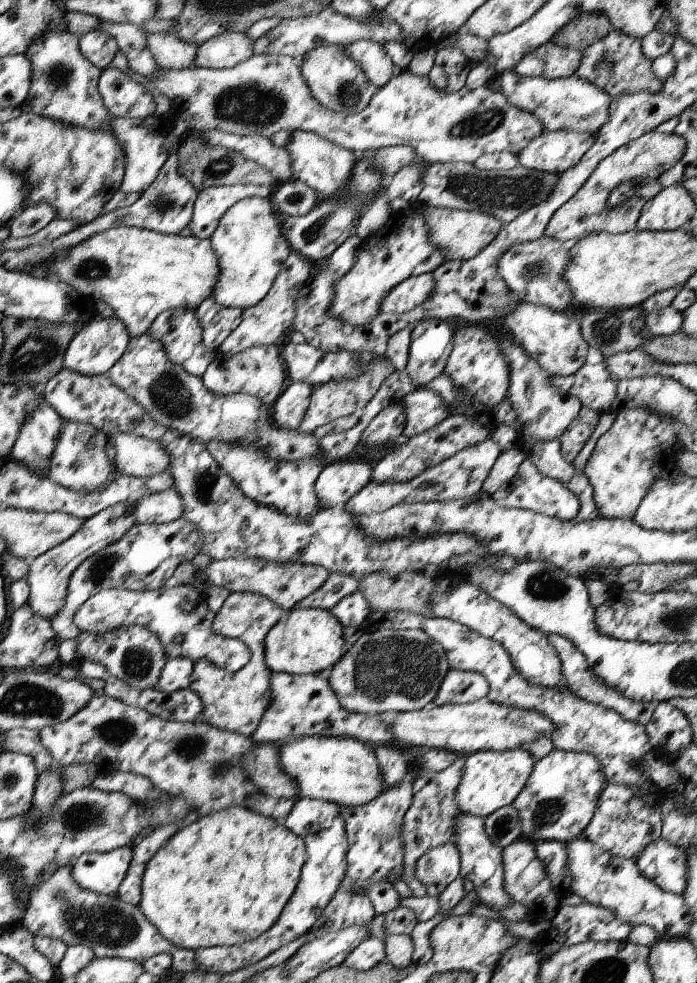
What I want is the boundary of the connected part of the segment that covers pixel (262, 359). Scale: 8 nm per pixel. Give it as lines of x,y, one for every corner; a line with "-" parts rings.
279,345
251,346
236,354
220,353
208,365
201,376
204,386
217,395
233,395
244,393
259,398
265,405
272,406
284,388
287,377

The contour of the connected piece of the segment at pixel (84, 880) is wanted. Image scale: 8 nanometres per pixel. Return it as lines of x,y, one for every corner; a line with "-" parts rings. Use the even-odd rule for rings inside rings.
134,844
107,853
84,853
73,867
74,880
83,888
114,895
132,862

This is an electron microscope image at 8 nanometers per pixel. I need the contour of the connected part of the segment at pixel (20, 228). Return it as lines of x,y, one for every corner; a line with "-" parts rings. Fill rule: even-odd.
46,203
30,205
20,211
10,222
10,234
14,238
26,238
42,230
55,216
55,210

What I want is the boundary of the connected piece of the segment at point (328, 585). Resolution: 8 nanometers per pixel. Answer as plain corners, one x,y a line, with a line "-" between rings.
330,572
326,582
310,596
304,597
295,608
319,608
331,610
345,597
360,591
357,578
339,572

